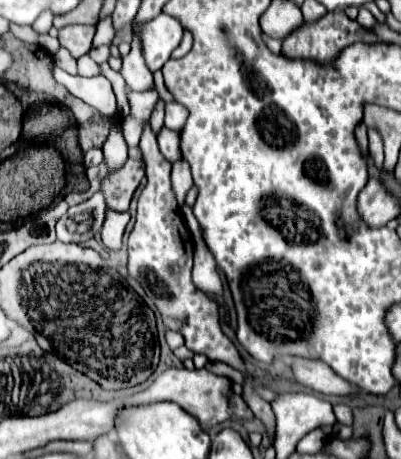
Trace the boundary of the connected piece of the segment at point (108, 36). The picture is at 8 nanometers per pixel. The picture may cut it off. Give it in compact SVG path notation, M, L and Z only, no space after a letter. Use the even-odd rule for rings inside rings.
M103 19L97 23L97 33L95 33L95 39L93 39L93 47L99 47L99 45L111 45L113 43L113 37L115 37L115 31L113 31L113 25L111 25L111 19Z

